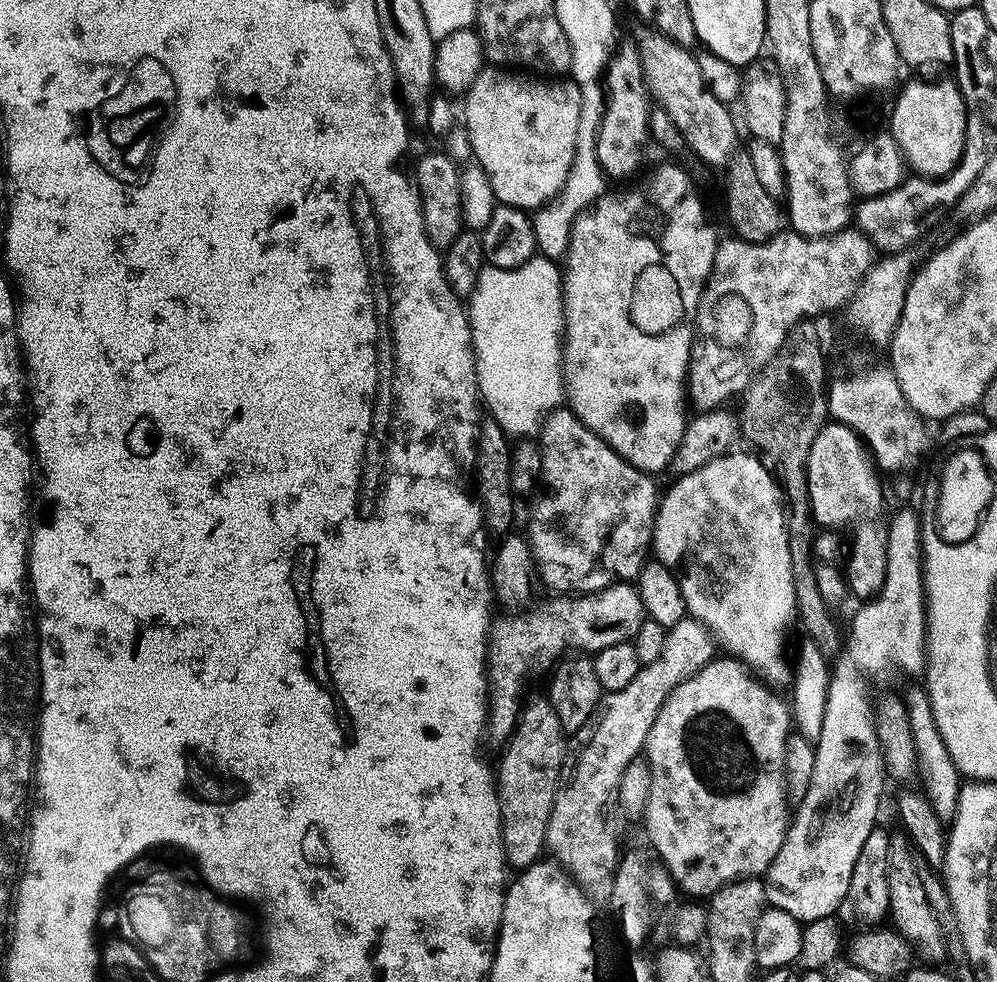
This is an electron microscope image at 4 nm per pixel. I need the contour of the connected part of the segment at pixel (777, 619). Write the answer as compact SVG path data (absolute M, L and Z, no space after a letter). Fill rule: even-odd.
M738 452L719 456L710 466L702 466L702 470L675 481L668 497L658 504L654 552L660 555L659 563L678 570L688 616L703 624L729 657L758 674L763 683L787 689L793 683L794 672L789 661L784 661L784 643L788 640L788 627L798 620L788 517L781 489L759 456Z

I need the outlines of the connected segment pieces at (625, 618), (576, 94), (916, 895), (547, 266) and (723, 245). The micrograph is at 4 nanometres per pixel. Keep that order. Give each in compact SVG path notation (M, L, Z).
M632 582L611 584L605 592L564 594L552 599L556 600L537 603L519 614L505 615L508 617L497 619L492 629L488 654L490 703L486 732L501 742L511 740L516 731L525 699L524 683L531 672L539 668L551 669L569 654L595 654L610 650L610 646L633 643L646 621L640 589Z
M508 70L492 71L496 72L483 71L466 93L468 109L462 112L462 116L468 119L466 131L472 143L472 154L475 163L490 178L497 201L505 208L523 208L532 214L551 204L566 186L578 146L580 115L584 105L582 90L574 82L545 82L524 74L511 76Z
M902 834L893 835L890 839L891 852L889 858L889 884L891 890L891 919L900 934L906 937L917 953L930 964L939 964L947 959L947 944L938 924L937 915L931 909L930 898L926 895L926 888L922 878L918 875L917 857L910 840Z
M539 254L528 264L514 270L485 266L478 278L470 303L468 320L472 324L472 344L476 347L476 373L480 395L491 419L502 426L509 438L532 438L541 431L550 412L566 400L564 387L564 278L557 261Z
M784 230L781 231L779 235L773 237L772 240L765 242L765 244L751 244L748 241L740 240L737 238L729 239L730 240L721 239L719 241L716 250L716 257L714 258L714 270L710 274L707 286L704 287L704 293L702 294L702 298L700 299L700 309L698 310L698 314L696 315L696 340L694 343L692 343L692 361L690 362L690 366L688 367L688 386L686 389L686 396L687 399L690 401L691 407L692 404L694 407L696 407L695 411L697 413L715 411L716 409L727 405L729 403L727 400L730 399L731 396L736 396L736 398L743 397L745 390L748 389L748 387L750 386L750 382L762 370L762 366L766 366L766 362L770 362L770 358L774 358L774 354L778 354L778 350L782 350L782 346L788 341L788 336L791 334L792 331L794 331L796 327L798 327L798 325L805 323L805 321L807 321L809 318L816 318L812 316L824 316L827 314L827 312L838 311L840 307L841 311L841 309L843 309L845 305L847 305L849 301L851 301L852 297L856 295L856 291L860 289L860 284L868 277L868 272L878 263L878 253L876 247L874 247L859 230L845 230L843 232L840 232L836 236L824 236L820 240L810 240L807 236L798 236L795 232L791 230Z

